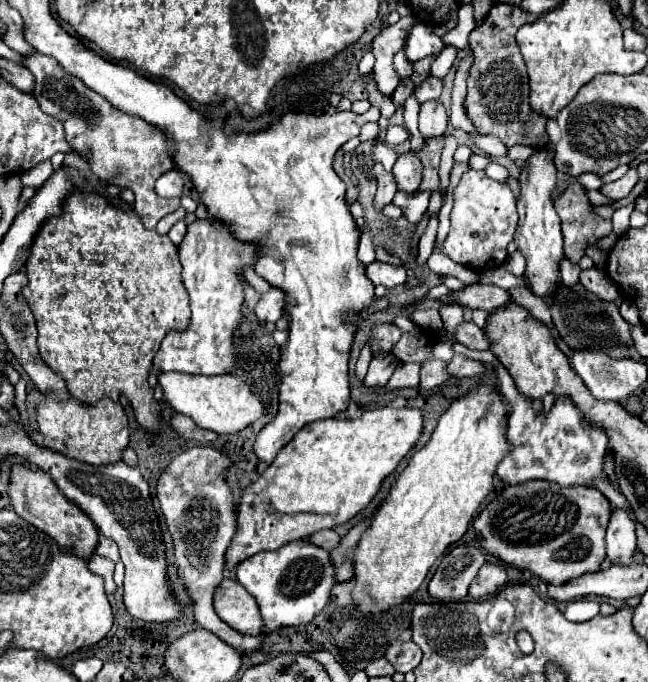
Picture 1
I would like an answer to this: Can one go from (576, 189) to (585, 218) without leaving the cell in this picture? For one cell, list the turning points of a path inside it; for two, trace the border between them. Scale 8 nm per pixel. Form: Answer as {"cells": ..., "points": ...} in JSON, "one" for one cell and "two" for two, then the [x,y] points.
{"cells":"one","points":[[581,204]]}

